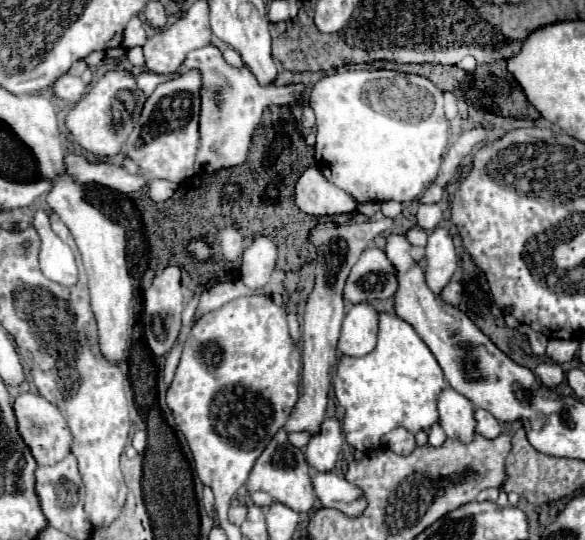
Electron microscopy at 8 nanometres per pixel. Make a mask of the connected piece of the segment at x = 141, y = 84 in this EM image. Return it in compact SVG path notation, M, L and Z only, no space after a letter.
M143 71L136 77L137 87L142 90L147 97L149 97L157 85L177 76L177 72L170 75L158 75L150 71Z

